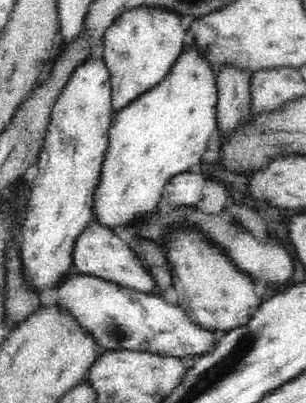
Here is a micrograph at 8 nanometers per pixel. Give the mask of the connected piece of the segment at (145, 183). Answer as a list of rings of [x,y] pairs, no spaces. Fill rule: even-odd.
[[[194,43],[180,53],[160,84],[146,89],[136,100],[113,113],[108,129],[108,150],[104,154],[100,184],[94,202],[94,220],[100,222],[100,225],[108,226],[108,229],[119,233],[122,231],[121,226],[128,224],[133,218],[142,218],[159,206],[163,201],[164,186],[176,174],[193,170],[200,165],[208,140],[217,128],[219,89],[216,75],[206,53]]]

